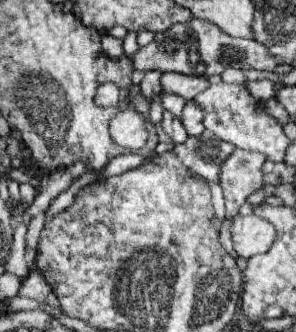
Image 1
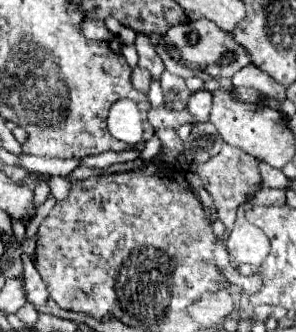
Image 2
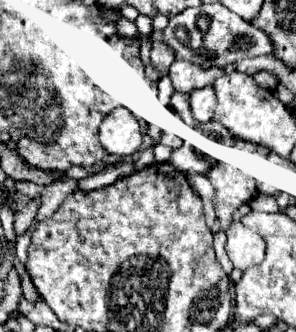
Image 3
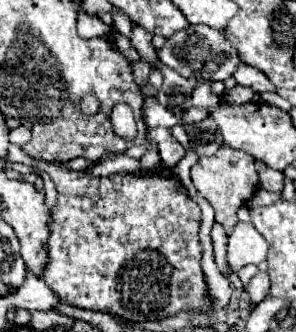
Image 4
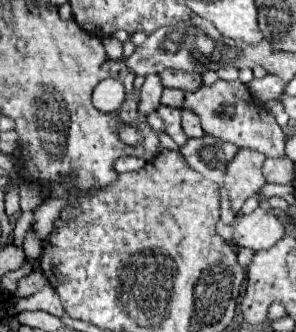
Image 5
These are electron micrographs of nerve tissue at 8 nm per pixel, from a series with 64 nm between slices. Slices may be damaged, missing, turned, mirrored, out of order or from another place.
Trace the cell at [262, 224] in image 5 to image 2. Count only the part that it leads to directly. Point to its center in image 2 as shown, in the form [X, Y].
[248, 245]

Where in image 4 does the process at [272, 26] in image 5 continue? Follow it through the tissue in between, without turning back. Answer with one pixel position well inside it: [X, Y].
[265, 32]

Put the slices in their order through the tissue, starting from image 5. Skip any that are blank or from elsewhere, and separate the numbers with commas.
5, 1, 3, 2, 4

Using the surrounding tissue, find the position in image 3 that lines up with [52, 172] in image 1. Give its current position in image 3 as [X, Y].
[45, 181]

